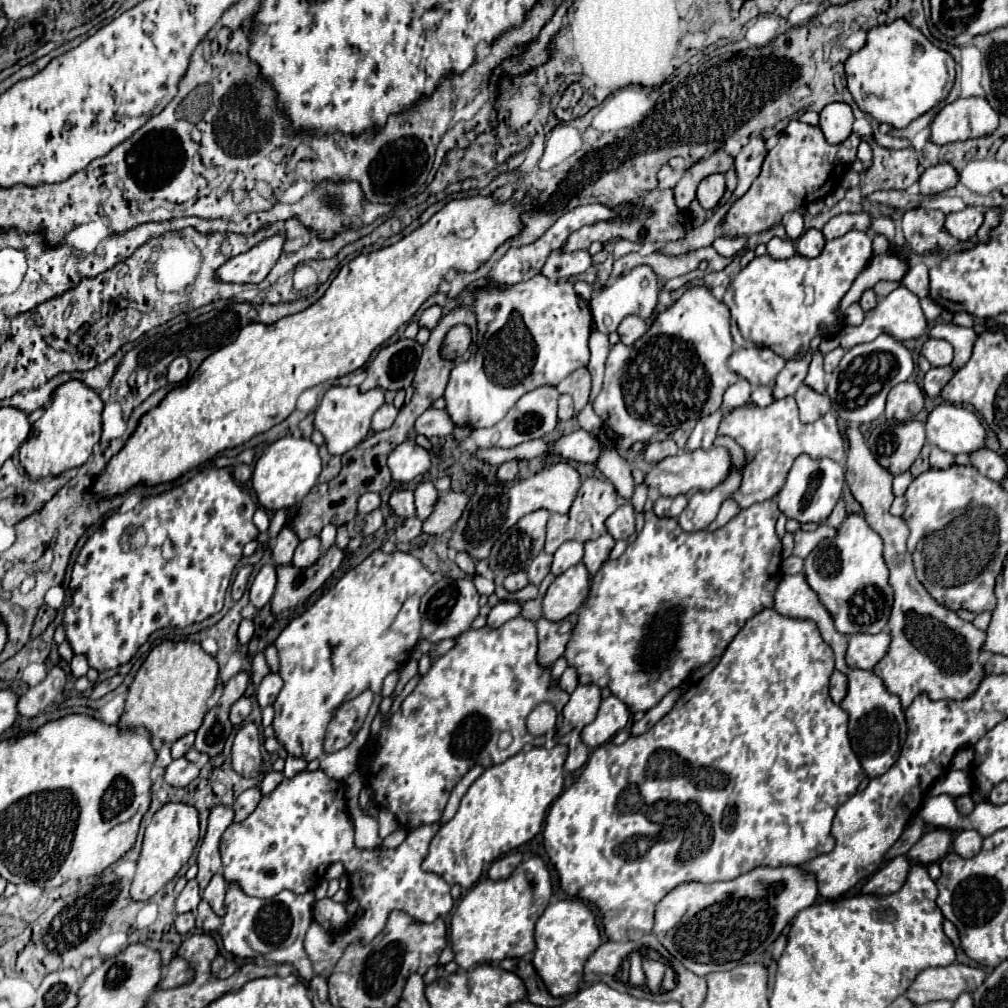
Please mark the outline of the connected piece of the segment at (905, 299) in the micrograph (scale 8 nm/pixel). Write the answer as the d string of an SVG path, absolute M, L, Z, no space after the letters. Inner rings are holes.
M900 285L890 295L886 295L882 301L878 301L878 305L866 313L862 325L858 325L858 327L850 327L850 325L842 327L842 349L852 349L858 343L868 343L868 341L876 339L880 333L890 333L900 341L916 339L916 337L928 333L928 321L926 321L922 309L920 309L920 301L904 285Z

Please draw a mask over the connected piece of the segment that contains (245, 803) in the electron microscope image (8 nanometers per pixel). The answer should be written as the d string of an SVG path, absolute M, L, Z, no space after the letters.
M258 787L248 789L242 795L238 795L236 801L234 801L234 805L232 805L232 809L234 809L234 823L244 821L256 809L256 805L260 803L260 799L262 799L262 795L260 795Z

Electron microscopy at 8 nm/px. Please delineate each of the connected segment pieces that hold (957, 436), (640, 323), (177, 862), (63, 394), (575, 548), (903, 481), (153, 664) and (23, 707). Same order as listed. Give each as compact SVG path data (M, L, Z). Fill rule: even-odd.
M942 403L928 413L926 439L932 445L956 455L972 453L984 447L986 433L972 411L962 405Z
M628 315L622 319L622 323L618 325L618 335L620 335L620 341L624 345L632 345L636 339L640 339L644 335L644 329L646 329L646 321L636 317L636 315Z
M166 803L162 809L158 809L144 833L144 845L138 857L138 869L130 889L132 899L146 901L156 891L160 891L190 859L198 839L200 839L200 819L198 819L198 809L194 805Z
M70 379L60 385L44 409L42 417L32 425L30 437L20 447L20 463L30 479L42 479L46 475L60 475L72 467L80 467L88 461L92 447L100 441L102 433L102 399L78 379Z
M566 541L558 547L558 551L554 553L554 563L552 563L552 573L560 575L564 573L568 567L576 565L582 561L584 555L584 545L580 541Z
M904 471L904 473L896 475L896 477L894 477L894 495L904 495L904 491L906 491L908 485L910 485L910 481L912 481L910 471Z
M162 641L138 669L120 717L120 727L144 727L162 743L174 743L190 731L198 731L208 711L206 701L214 693L218 679L216 659L196 641Z
M59 666L50 670L48 677L38 683L36 687L30 687L18 701L18 713L24 717L34 717L42 713L46 707L53 704L58 695L63 692L66 683L66 673Z

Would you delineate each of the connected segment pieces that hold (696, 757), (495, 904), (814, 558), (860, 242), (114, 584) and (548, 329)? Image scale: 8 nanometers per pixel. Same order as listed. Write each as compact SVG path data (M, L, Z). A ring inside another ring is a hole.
M762 609L746 621L744 629L732 639L718 665L700 679L698 687L692 687L682 695L670 713L666 713L644 735L630 737L622 745L604 743L590 755L578 781L566 789L550 807L544 821L544 849L560 875L560 887L582 901L590 901L602 913L604 933L610 941L638 941L648 935L654 925L654 909L658 901L684 881L728 881L740 873L748 873L758 865L802 865L816 855L834 849L830 825L836 809L858 791L864 779L862 765L854 755L848 739L848 715L828 695L828 679L834 671L834 651L822 641L814 621L790 619L774 609Z
M540 857L522 861L508 879L482 879L462 897L450 921L450 947L460 969L478 963L494 963L508 957L524 957L534 951L534 923L552 897L546 863Z
M848 513L838 533L820 541L804 559L804 573L808 585L832 615L836 631L844 635L880 633L886 627L892 609L892 587L882 557L882 537L866 523L864 513Z
M848 231L844 237L828 241L824 253L814 259L804 255L790 259L772 259L770 255L754 257L726 289L724 303L730 307L744 339L760 347L770 347L784 359L792 359L800 347L808 347L814 335L840 331L842 315L838 313L838 303L868 265L870 257L872 239L864 231ZM808 283L814 291L804 295Z
M208 469L184 485L142 499L128 513L108 517L86 541L72 569L72 603L66 607L64 625L74 653L86 655L90 667L98 671L116 669L128 663L156 629L186 627L218 613L234 567L242 559L242 547L258 535L252 523L254 511L256 503L240 489L228 469Z
M538 273L530 281L514 285L482 285L474 289L472 309L478 325L476 351L466 361L452 367L444 391L446 413L458 427L480 429L496 425L524 393L540 385L558 385L568 373L572 373L572 369L586 367L590 359L588 337L592 331L592 311L574 291L574 283L566 279L552 281Z

